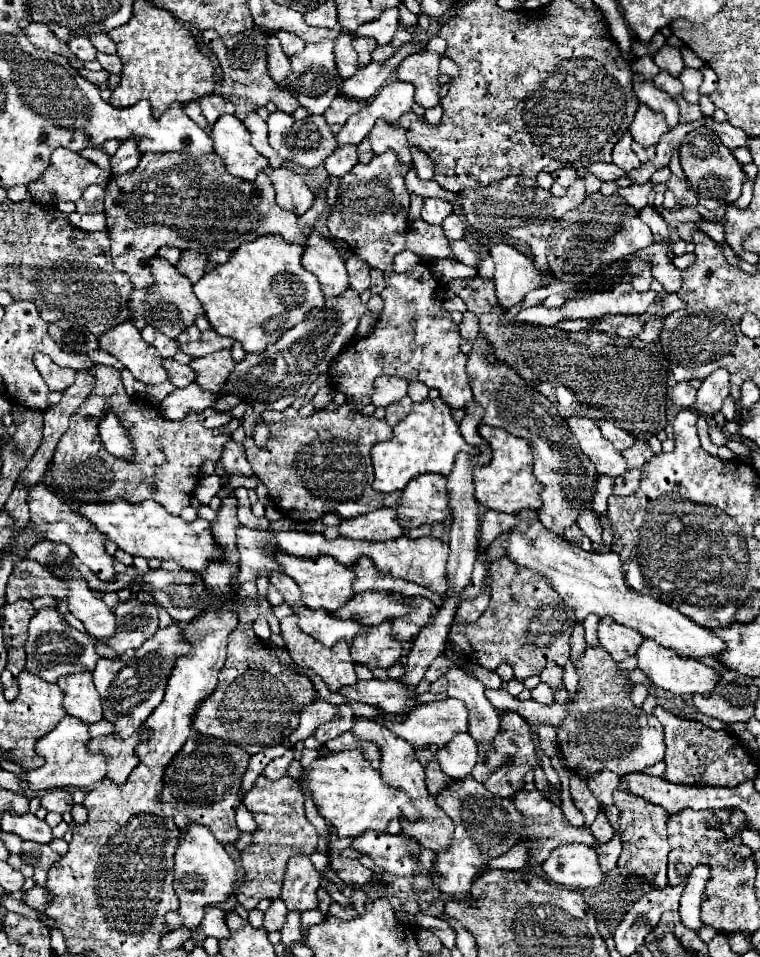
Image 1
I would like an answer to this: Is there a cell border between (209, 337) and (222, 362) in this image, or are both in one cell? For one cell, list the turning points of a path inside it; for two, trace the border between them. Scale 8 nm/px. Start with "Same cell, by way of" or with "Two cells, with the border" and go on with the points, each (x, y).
Two cells, with the border (192, 358), (207, 356), (208, 354), (215, 354), (223, 349), (230, 349)

